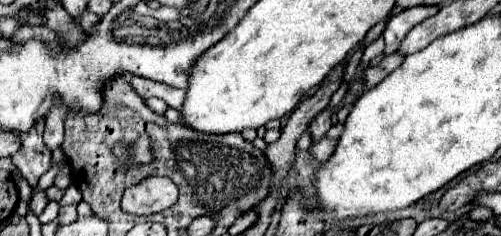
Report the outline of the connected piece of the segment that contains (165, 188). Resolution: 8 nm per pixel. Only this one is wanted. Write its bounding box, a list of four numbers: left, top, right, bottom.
[122,177,178,217]

